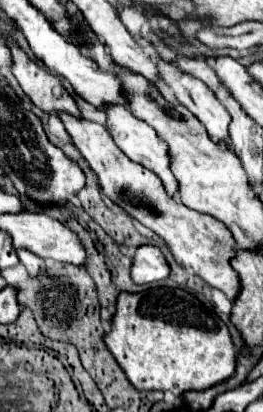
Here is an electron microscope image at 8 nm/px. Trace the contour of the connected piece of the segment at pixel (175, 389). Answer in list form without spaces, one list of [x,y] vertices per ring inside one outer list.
[[[154,288],[144,294],[122,292],[112,318],[112,330],[106,334],[104,342],[136,390],[168,390],[174,396],[182,396],[188,390],[212,388],[236,372],[238,350],[228,326],[218,318],[218,314],[206,310],[196,296],[180,288]]]

